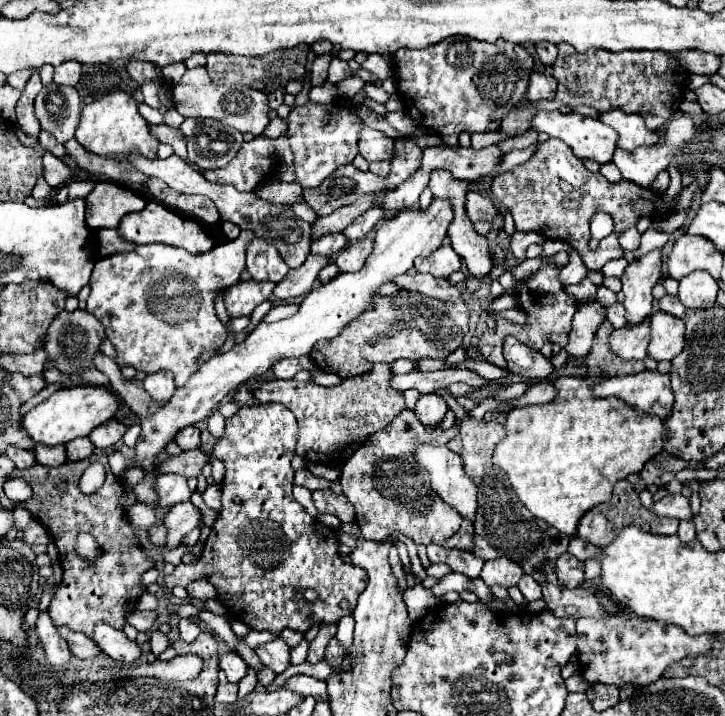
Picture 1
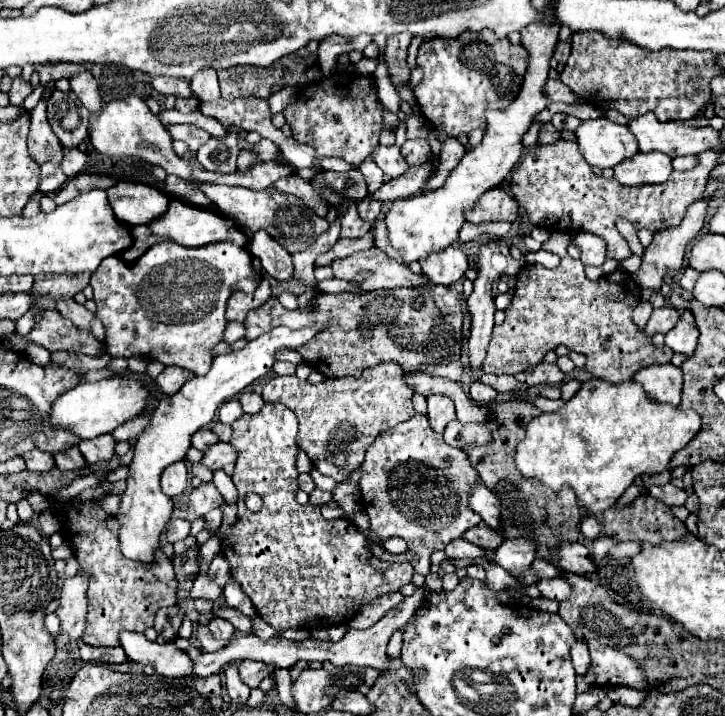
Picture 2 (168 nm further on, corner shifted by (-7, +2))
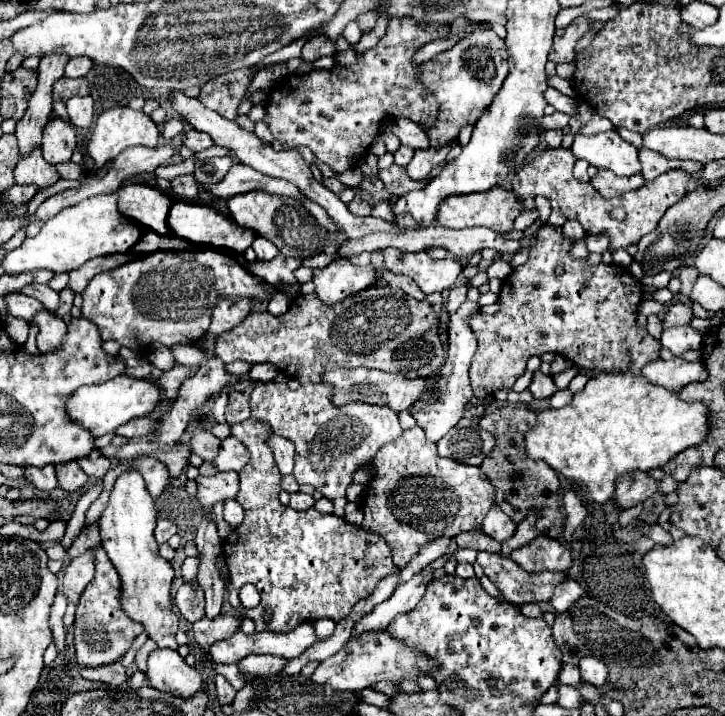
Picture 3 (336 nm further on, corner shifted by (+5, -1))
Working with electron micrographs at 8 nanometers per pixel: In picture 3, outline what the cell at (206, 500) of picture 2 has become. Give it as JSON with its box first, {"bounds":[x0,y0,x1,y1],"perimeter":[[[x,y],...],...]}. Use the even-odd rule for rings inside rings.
{"bounds":[198,471,238,511],"perimeter":[[[226,471],[216,473],[212,477],[198,477],[198,507],[204,511],[206,507],[214,507],[216,501],[236,499],[238,495],[238,473]]]}

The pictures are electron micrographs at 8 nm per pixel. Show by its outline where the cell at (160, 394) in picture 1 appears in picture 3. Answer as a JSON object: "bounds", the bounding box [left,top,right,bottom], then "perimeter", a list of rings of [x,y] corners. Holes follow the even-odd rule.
{"bounds":[158,365,194,399],"perimeter":[[[174,365],[170,371],[166,371],[160,379],[158,385],[160,389],[166,393],[168,399],[176,399],[176,395],[180,393],[180,387],[184,383],[184,379],[194,375],[194,367],[186,367],[186,365]]]}

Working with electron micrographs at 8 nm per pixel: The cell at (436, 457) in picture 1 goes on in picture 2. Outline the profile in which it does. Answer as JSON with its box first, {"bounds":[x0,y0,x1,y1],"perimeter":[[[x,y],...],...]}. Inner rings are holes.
{"bounds":[470,480,500,528],"perimeter":[[[478,480],[474,482],[474,486],[470,488],[470,508],[482,516],[482,520],[490,526],[490,528],[498,528],[500,526],[500,512],[498,512],[498,498]]]}

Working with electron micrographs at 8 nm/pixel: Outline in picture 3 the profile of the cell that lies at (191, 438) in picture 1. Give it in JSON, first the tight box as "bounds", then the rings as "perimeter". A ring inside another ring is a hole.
{"bounds":[190,431,220,461],"perimeter":[[[202,431],[202,433],[198,433],[198,435],[194,435],[192,437],[192,441],[190,441],[190,447],[192,447],[192,451],[196,453],[196,455],[200,455],[204,461],[212,461],[216,455],[218,455],[218,451],[220,451],[220,439],[218,437],[214,437],[212,433],[208,433],[208,431]]]}

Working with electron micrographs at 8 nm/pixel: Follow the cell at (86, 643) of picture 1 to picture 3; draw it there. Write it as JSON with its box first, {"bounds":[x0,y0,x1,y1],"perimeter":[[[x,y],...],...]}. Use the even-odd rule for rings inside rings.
{"bounds":[80,661,128,687],"perimeter":[[[116,661],[112,665],[106,665],[106,667],[96,667],[96,669],[80,667],[80,675],[84,675],[84,679],[106,683],[110,687],[120,687],[128,679],[128,673],[126,673],[126,669],[122,667],[120,661]]]}

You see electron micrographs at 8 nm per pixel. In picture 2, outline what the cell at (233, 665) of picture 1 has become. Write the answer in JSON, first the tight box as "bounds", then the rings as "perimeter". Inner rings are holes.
{"bounds":[240,660,274,688],"perimeter":[[[242,660],[240,662],[240,678],[244,680],[244,684],[248,684],[250,688],[256,688],[264,676],[272,674],[274,666],[272,664],[264,664],[264,662],[254,662],[254,660]]]}

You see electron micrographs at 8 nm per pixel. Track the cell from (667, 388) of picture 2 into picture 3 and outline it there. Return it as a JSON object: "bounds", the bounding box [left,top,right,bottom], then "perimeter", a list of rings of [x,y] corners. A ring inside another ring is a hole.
{"bounds":[641,357,708,391],"perimeter":[[[674,357],[670,361],[656,359],[654,363],[648,363],[641,369],[641,374],[662,387],[668,387],[672,391],[680,391],[684,385],[692,381],[704,381],[708,377],[708,369],[704,367],[704,361],[684,361],[680,357]]]}

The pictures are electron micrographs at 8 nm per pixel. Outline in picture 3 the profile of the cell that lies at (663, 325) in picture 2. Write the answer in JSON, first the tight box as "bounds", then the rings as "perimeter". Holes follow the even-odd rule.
{"bounds":[664,303,692,329],"perimeter":[[[674,303],[670,309],[668,309],[668,313],[666,313],[666,317],[664,317],[664,329],[668,329],[668,327],[672,327],[672,325],[690,325],[690,321],[692,321],[692,309],[688,307],[688,305],[684,305],[684,303]]]}

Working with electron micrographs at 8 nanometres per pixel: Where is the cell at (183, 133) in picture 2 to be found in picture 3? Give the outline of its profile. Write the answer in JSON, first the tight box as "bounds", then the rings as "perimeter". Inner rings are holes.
{"bounds":[184,129,214,153],"perimeter":[[[190,129],[190,131],[184,133],[184,145],[186,145],[192,153],[198,153],[198,151],[202,151],[202,149],[212,147],[214,143],[212,143],[212,137],[204,135],[202,131],[194,131],[194,129]]]}

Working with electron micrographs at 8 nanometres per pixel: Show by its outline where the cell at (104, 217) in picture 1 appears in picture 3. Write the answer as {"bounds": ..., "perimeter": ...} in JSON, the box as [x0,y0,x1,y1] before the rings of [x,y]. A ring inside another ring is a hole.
{"bounds":[118,185,172,235],"perimeter":[[[126,185],[118,191],[118,199],[120,211],[142,227],[160,235],[170,233],[166,219],[172,207],[172,197],[168,193],[148,185]]]}

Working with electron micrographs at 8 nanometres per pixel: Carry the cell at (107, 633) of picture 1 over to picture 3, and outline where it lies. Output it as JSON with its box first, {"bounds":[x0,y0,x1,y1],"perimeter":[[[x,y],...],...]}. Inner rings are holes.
{"bounds":[148,649,204,699],"perimeter":[[[172,649],[152,651],[148,659],[148,681],[154,689],[182,699],[188,699],[204,689],[200,673]]]}

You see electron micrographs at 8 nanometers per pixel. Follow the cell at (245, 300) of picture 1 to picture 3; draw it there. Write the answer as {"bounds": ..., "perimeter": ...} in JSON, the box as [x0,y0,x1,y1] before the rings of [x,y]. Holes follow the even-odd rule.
{"bounds":[208,299,252,337],"perimeter":[[[224,299],[224,301],[220,301],[214,307],[212,323],[210,323],[208,333],[218,337],[224,331],[232,331],[250,313],[250,307],[252,307],[250,299]]]}

